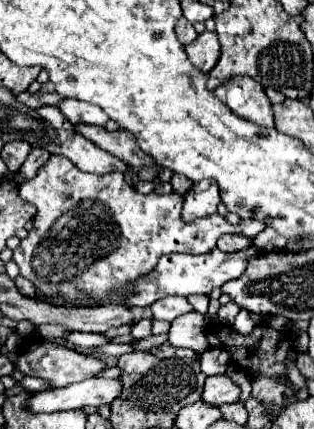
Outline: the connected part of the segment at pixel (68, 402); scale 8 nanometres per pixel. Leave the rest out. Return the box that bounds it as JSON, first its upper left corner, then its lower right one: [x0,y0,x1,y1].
[26,379,120,413]

